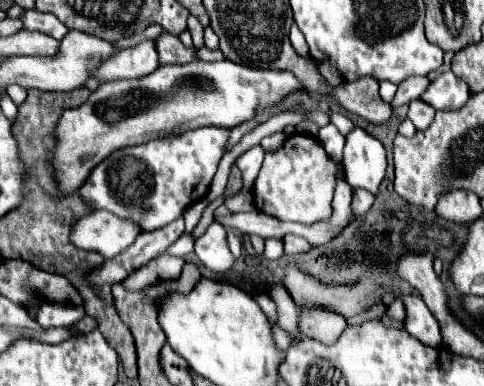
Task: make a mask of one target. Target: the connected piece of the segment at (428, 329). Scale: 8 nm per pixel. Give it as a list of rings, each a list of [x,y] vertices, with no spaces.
[[[406,295],[404,303],[406,303],[406,313],[408,313],[404,321],[404,329],[418,341],[430,347],[438,347],[442,343],[440,325],[436,317],[430,313],[430,309],[426,307],[426,303],[422,299],[416,299],[416,295]]]

